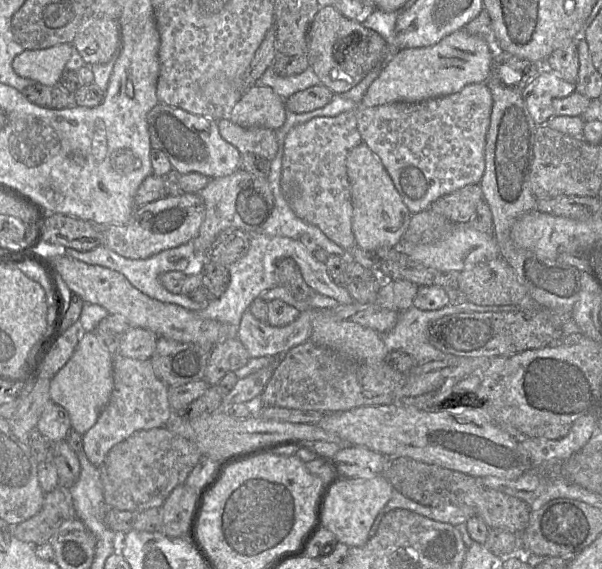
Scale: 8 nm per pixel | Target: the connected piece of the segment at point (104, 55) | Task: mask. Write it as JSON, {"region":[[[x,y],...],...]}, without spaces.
{"region":[[[91,19],[80,28],[72,45],[86,65],[106,64],[120,51],[118,20]]]}

